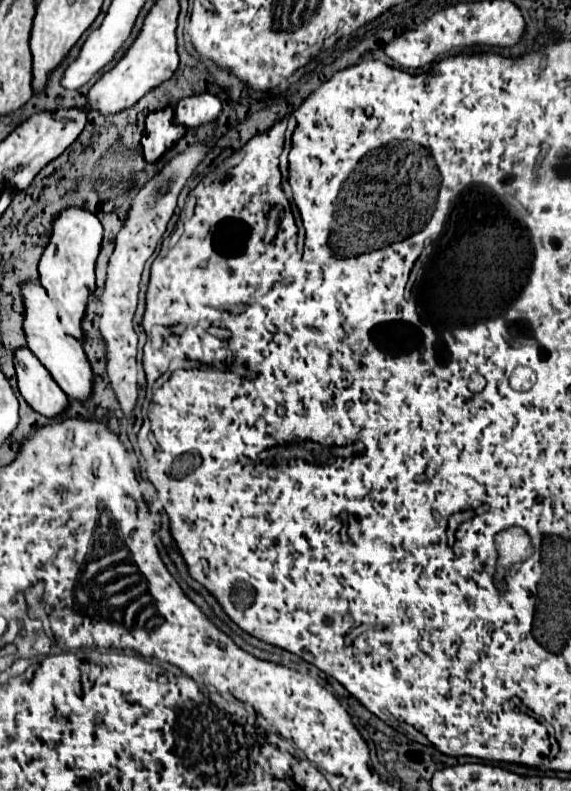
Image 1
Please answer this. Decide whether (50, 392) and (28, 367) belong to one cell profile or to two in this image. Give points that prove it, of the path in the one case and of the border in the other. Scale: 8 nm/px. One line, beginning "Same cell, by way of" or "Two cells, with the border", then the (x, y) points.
Same cell, by way of (44, 386)

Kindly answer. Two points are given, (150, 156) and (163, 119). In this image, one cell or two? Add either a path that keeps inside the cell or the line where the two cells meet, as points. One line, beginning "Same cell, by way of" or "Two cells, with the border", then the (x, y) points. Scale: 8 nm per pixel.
Same cell, by way of (154, 156)

